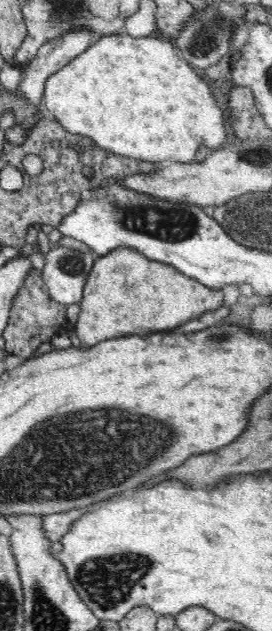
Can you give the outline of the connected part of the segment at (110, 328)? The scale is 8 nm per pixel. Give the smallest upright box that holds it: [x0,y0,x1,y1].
[72,248,224,348]

